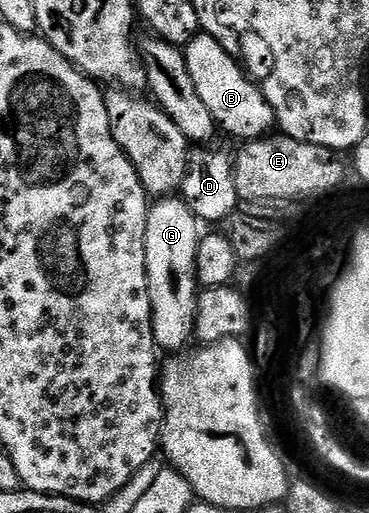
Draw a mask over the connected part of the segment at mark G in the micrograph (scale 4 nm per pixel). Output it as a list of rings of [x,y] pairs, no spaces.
[[[179,196],[157,200],[148,210],[146,223],[146,275],[152,304],[152,334],[161,350],[180,351],[194,337],[195,305],[198,296],[196,252],[202,236],[190,207]]]

